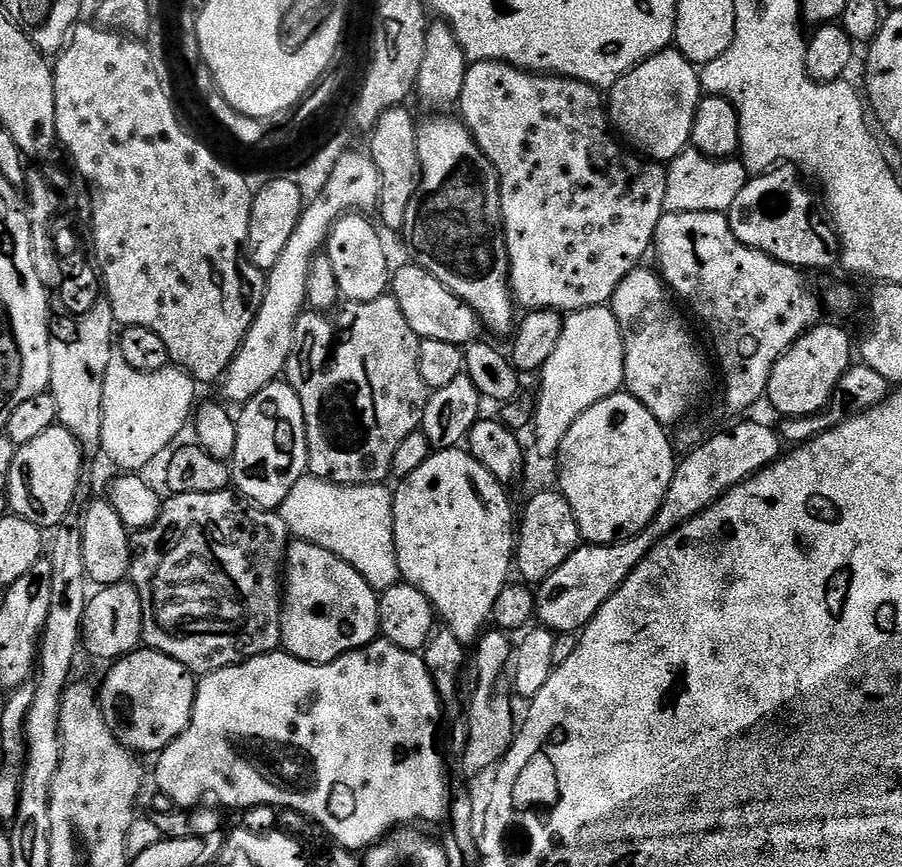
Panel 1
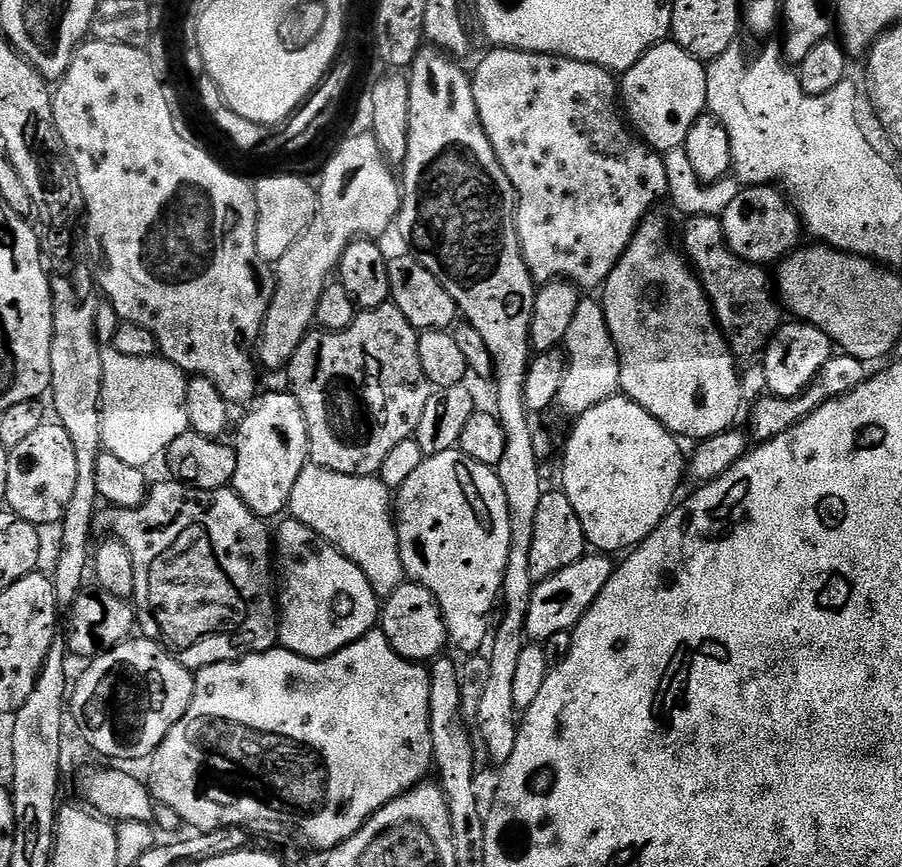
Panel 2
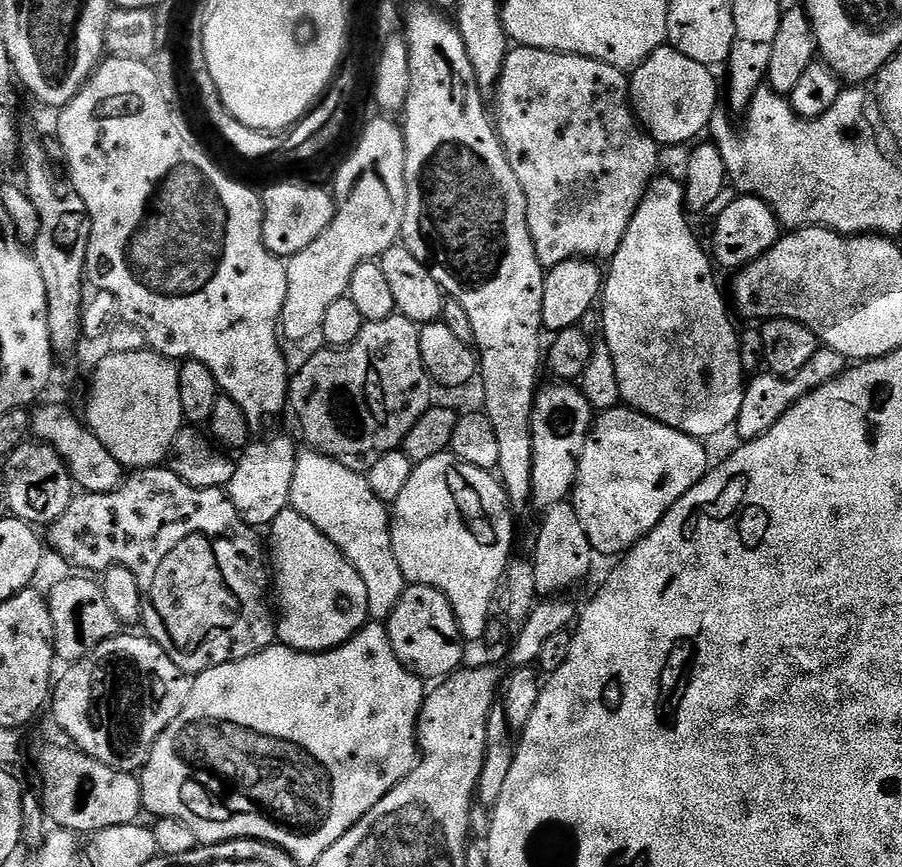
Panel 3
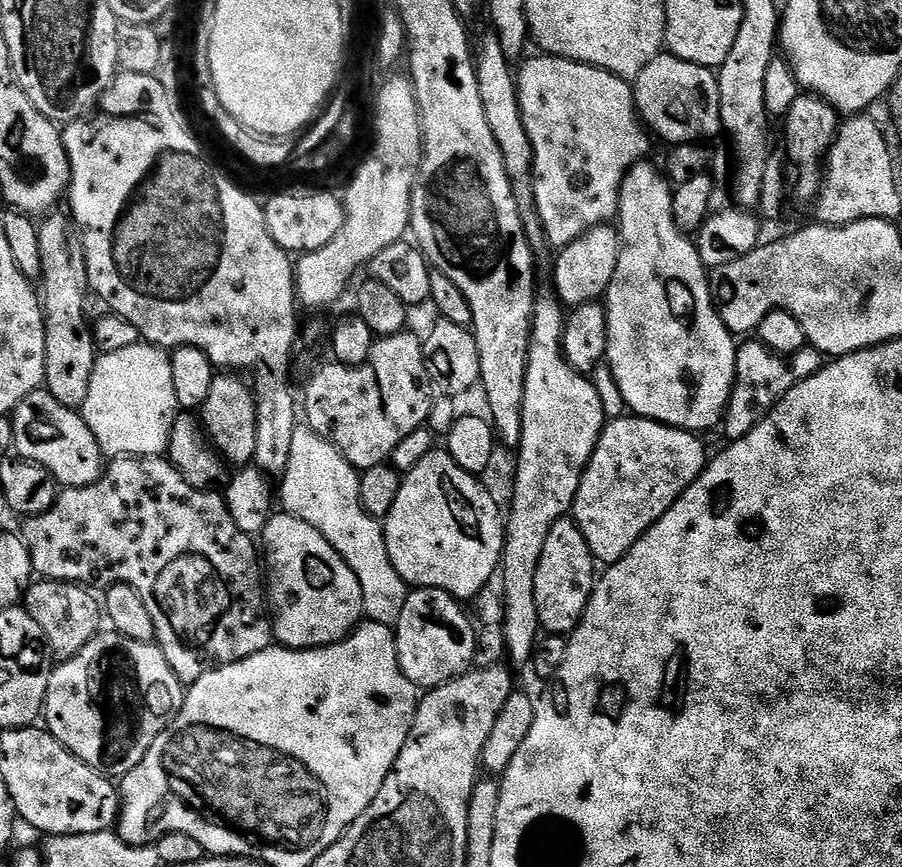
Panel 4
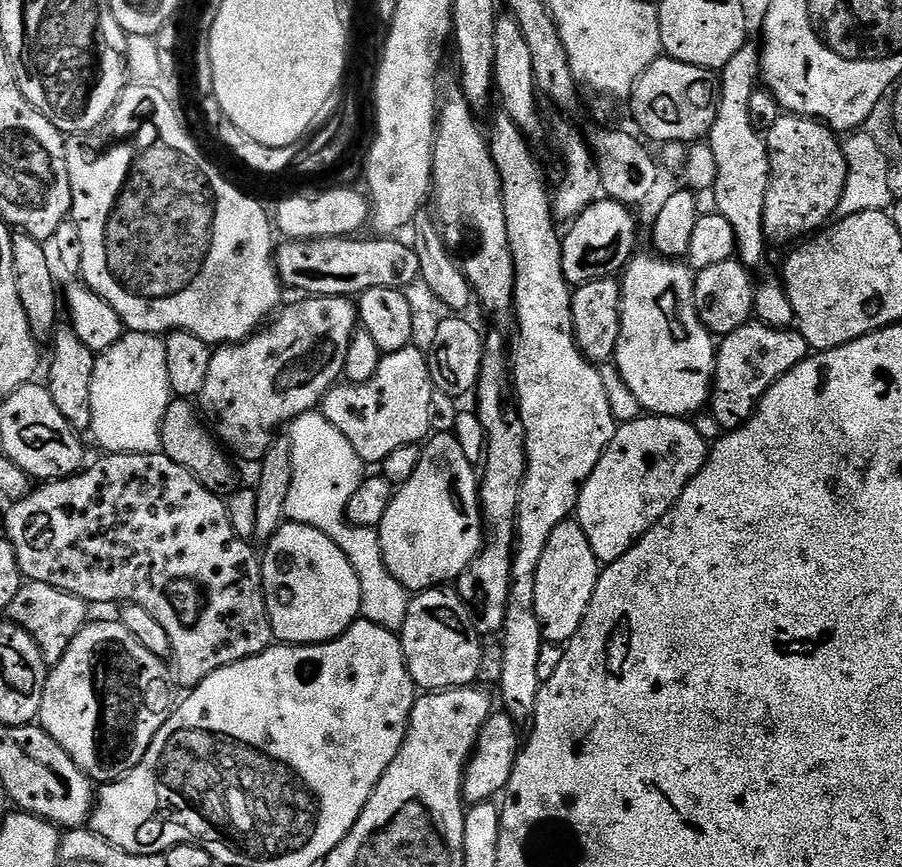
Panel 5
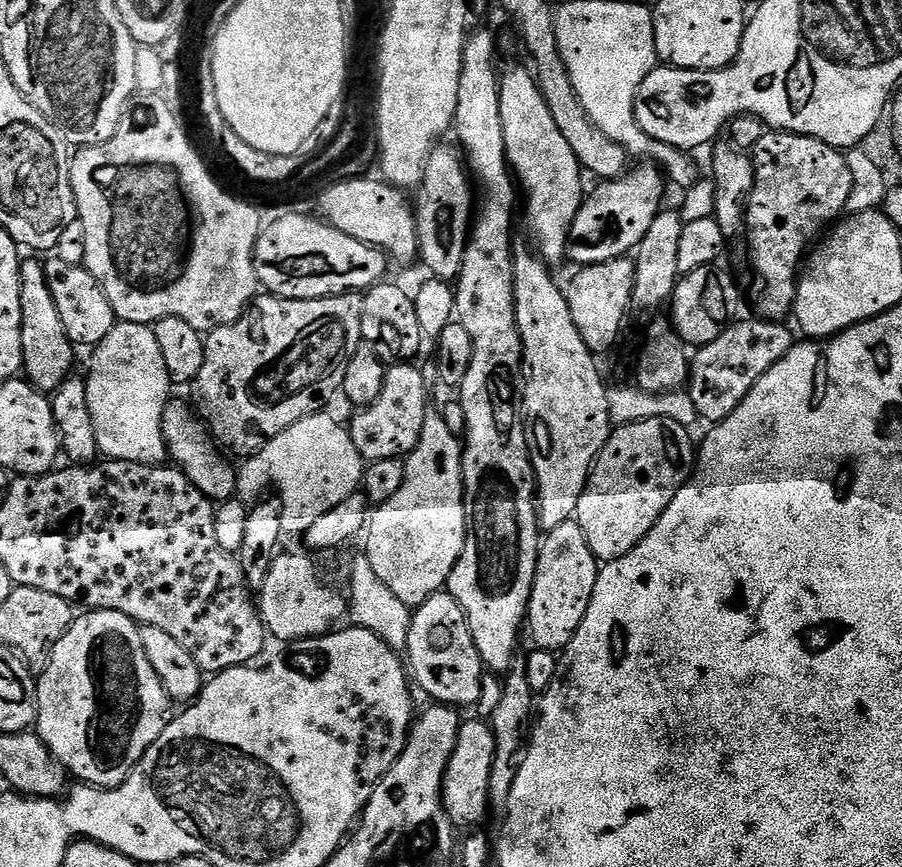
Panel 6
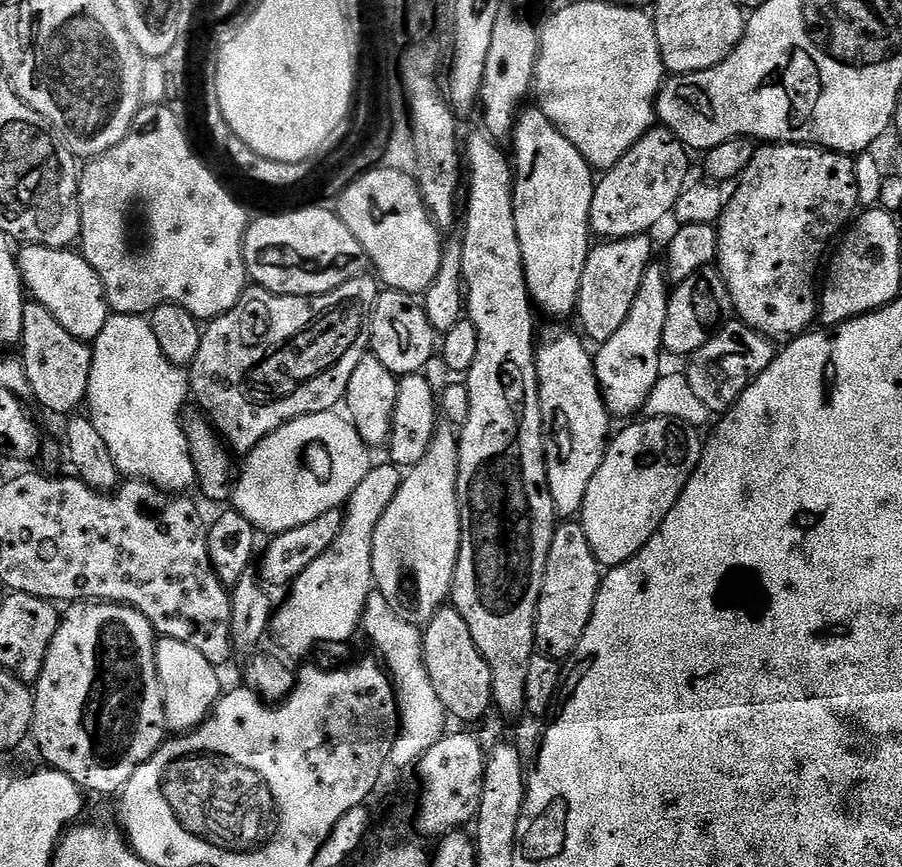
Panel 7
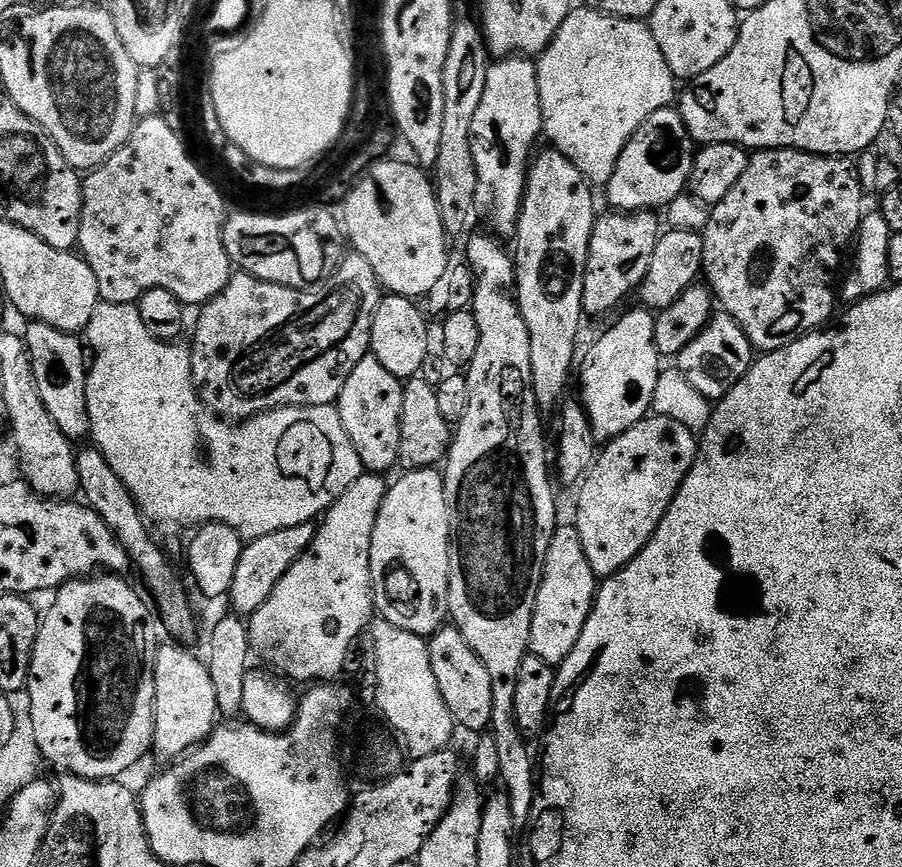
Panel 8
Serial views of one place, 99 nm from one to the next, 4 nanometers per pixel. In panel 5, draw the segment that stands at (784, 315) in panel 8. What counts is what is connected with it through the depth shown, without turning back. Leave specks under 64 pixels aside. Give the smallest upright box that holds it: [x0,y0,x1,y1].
[764,114,848,245]

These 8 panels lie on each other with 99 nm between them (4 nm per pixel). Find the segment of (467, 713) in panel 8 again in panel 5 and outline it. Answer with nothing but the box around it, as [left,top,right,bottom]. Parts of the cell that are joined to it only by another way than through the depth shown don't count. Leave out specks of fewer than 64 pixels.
[398,586,482,692]

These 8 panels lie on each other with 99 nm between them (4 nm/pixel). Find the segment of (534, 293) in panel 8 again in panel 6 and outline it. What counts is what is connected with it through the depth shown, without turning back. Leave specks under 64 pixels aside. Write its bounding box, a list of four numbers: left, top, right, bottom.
[498,64,585,266]

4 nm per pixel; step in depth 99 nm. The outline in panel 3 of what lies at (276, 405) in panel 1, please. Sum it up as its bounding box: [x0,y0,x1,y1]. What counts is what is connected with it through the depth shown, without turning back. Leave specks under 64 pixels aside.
[226,436,298,530]

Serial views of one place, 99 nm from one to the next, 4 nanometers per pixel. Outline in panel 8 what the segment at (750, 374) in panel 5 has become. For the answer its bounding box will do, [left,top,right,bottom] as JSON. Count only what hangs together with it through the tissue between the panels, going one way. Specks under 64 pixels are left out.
[678,314,754,402]

